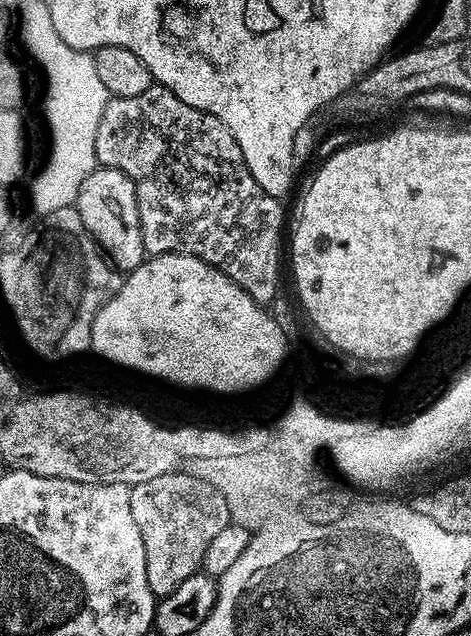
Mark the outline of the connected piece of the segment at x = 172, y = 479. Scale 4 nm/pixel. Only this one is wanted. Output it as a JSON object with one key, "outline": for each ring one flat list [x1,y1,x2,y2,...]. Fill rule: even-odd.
{"outline":[[174,468,163,472,163,476,155,476,152,480,143,480,139,484,129,487,131,492,131,516,135,519,135,524,139,527,139,536,143,536,143,556,147,556,147,584,151,588,153,597,160,600,168,597,169,594,175,592,177,588,191,575,201,570,201,561,207,553,207,548,211,545,211,540,215,540,215,536,219,536,219,532,223,532,225,526,230,525,231,519,229,509,227,508,227,500,223,500,223,492,217,487,211,478,205,477,204,473,188,474,182,468]]}

